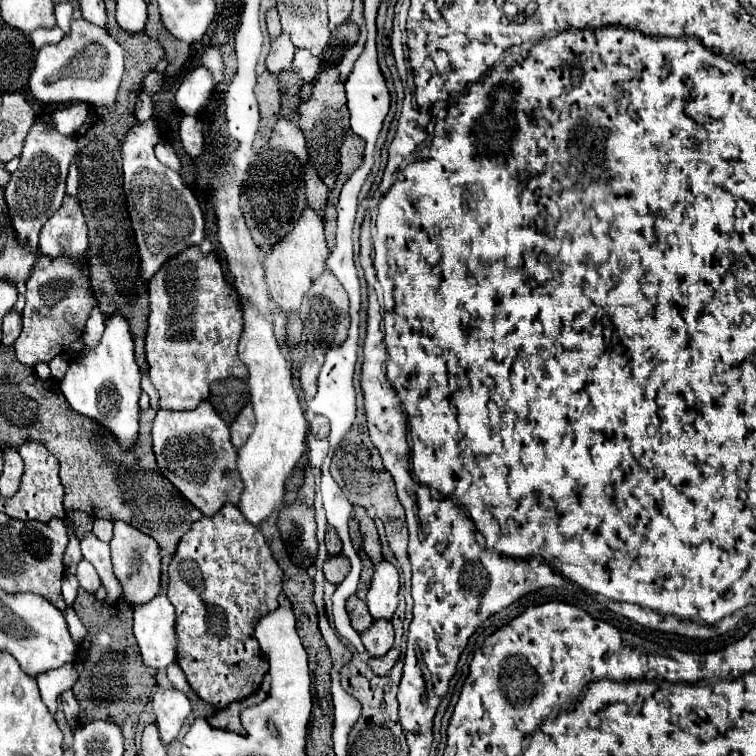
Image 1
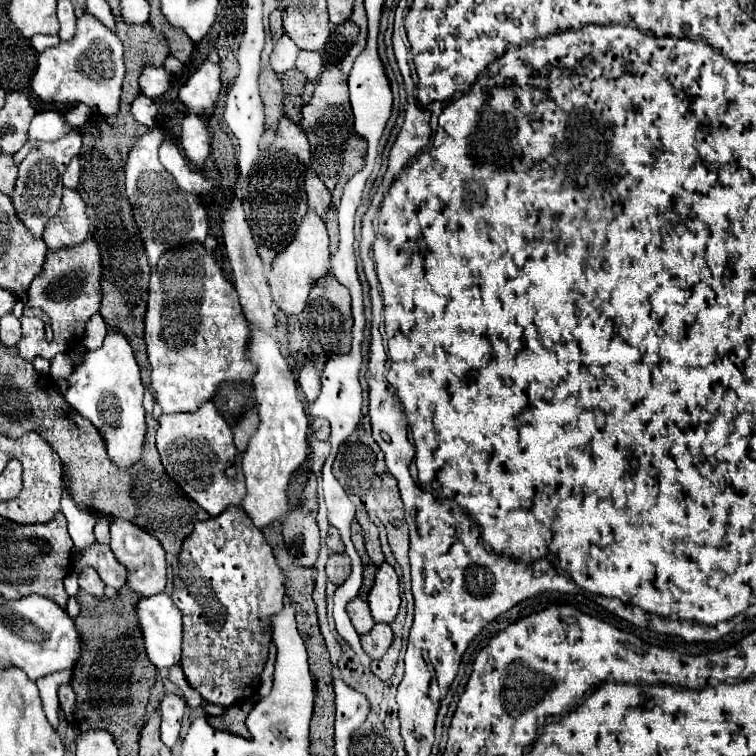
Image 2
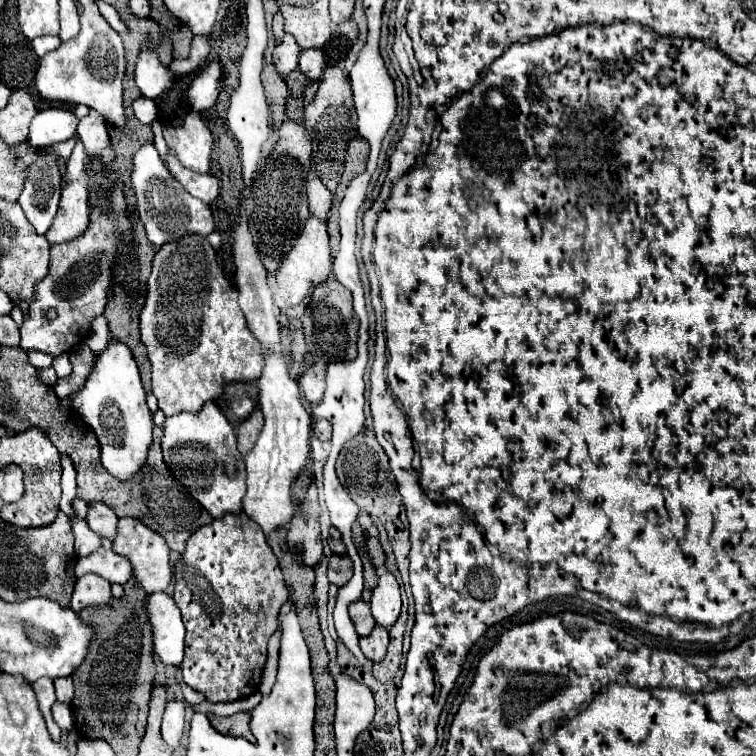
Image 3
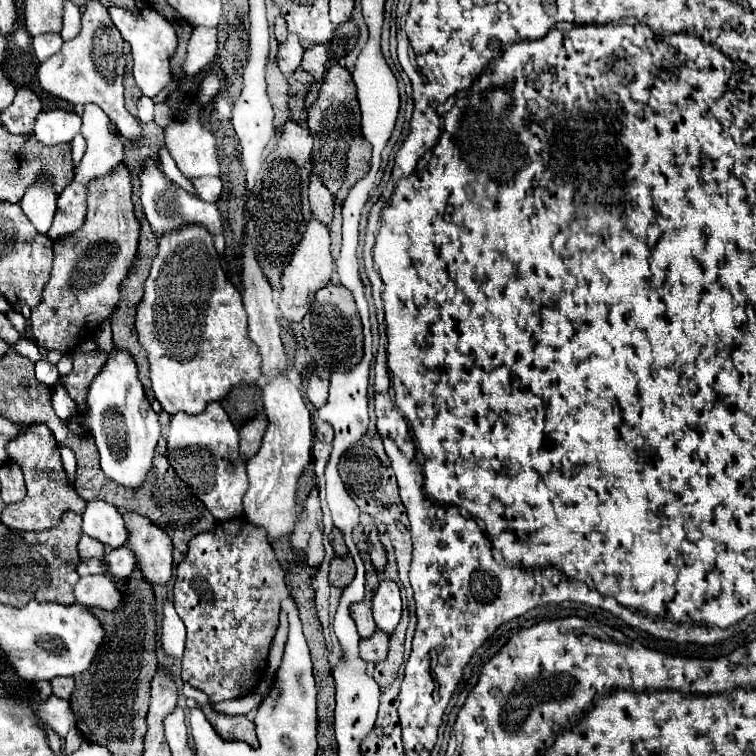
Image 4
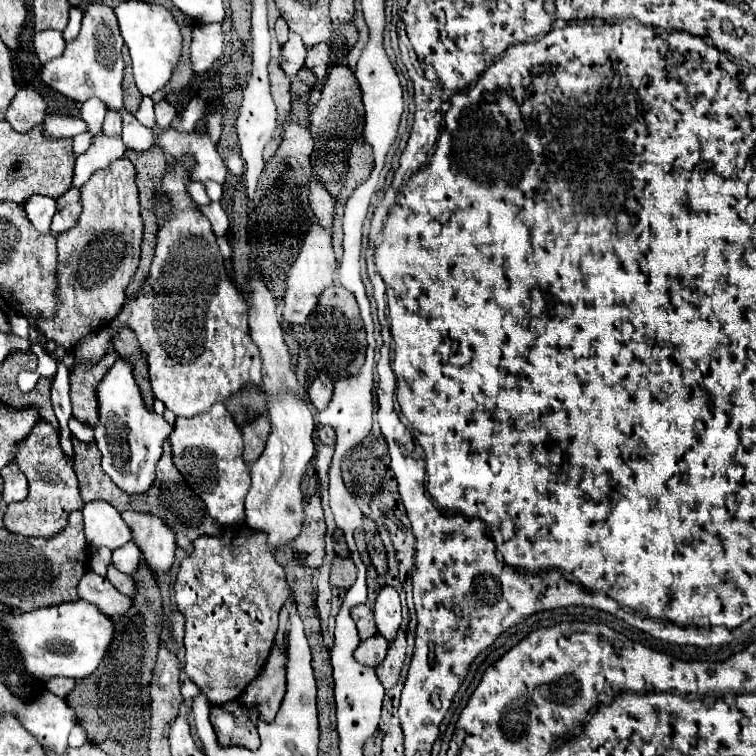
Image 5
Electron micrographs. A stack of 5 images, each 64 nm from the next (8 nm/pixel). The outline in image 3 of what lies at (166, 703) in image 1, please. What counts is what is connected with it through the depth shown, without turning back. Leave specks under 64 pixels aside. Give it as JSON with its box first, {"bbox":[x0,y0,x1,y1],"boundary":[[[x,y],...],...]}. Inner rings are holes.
{"bbox":[162,700,184,750],"boundary":[[[172,700],[166,706],[164,720],[162,720],[162,738],[166,744],[174,750],[180,748],[180,740],[184,734],[184,704],[178,700]]]}

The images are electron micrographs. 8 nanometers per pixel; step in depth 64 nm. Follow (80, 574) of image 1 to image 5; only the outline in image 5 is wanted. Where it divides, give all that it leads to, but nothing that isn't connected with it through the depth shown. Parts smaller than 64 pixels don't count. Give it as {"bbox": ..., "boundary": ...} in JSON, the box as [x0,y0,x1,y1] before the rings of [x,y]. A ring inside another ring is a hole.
{"bbox":[78,570,132,616],"boundary":[[[88,570],[78,584],[78,596],[96,604],[98,608],[102,608],[102,612],[106,612],[108,616],[122,616],[130,610],[132,598],[122,596],[122,592],[118,592],[108,578]]]}

